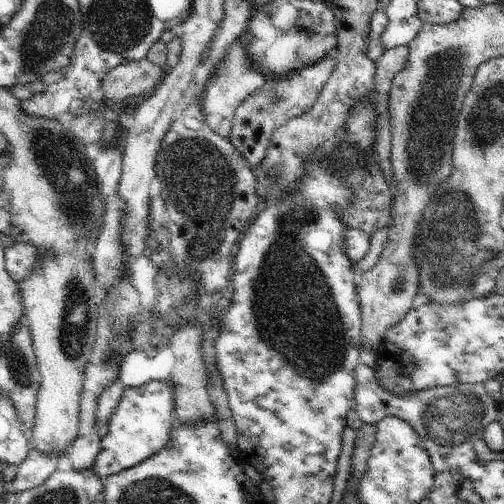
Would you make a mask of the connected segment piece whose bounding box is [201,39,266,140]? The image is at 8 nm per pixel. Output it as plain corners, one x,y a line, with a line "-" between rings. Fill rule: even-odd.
240,39
236,40
224,62
220,64
220,68
216,68
216,72
212,74
210,82
206,84
202,96
202,112
205,114
206,122
208,126
215,132
218,133
222,138
230,140
230,134
232,134
232,122
234,122
234,114
236,114
238,106
246,100
247,96
250,96
254,90
258,90
260,86
265,83
266,76
256,72
252,68
252,58
250,54
246,52
246,45
240,44

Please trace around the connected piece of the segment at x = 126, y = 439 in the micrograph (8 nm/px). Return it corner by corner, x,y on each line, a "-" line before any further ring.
150,380
136,388
126,388
122,398
109,420
109,431
102,437
100,452
92,464
92,472
104,480
116,476
123,470
134,468
144,462
170,440
170,430
174,427
174,386
172,382

